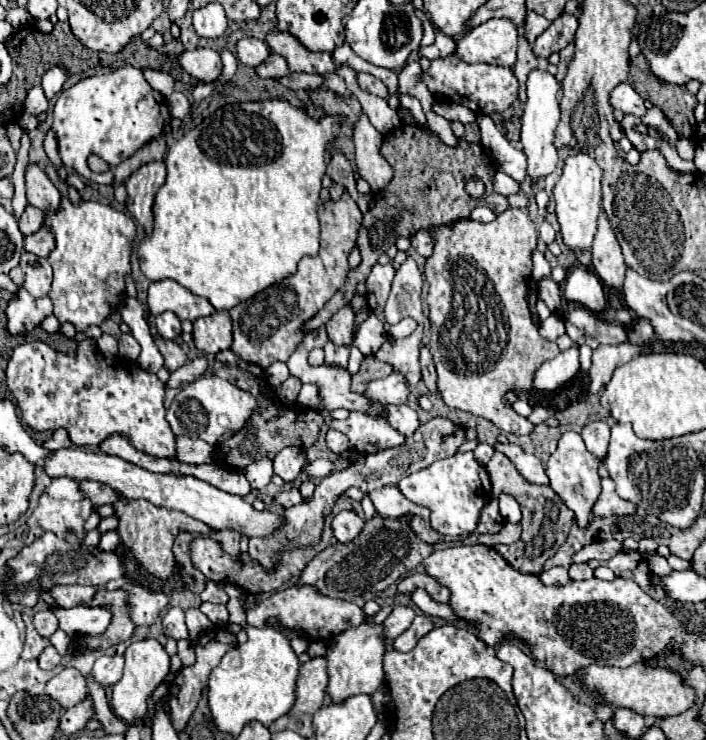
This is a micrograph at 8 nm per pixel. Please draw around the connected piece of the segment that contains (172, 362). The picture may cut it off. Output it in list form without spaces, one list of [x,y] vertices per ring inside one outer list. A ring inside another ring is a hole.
[[[155,336],[155,344],[157,344],[157,348],[161,350],[161,354],[163,354],[163,358],[165,358],[165,368],[167,368],[169,372],[173,372],[175,368],[179,368],[179,366],[183,366],[183,364],[187,362],[187,356],[185,356],[185,352],[179,348],[177,342],[165,340],[165,338],[161,338],[161,336]]]

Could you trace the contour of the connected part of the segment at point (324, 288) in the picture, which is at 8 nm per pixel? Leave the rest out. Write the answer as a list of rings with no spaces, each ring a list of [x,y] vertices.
[[[343,192],[339,200],[329,198],[327,202],[321,202],[317,214],[321,222],[319,254],[315,258],[309,258],[309,256],[303,258],[295,274],[287,276],[283,282],[269,286],[261,294],[255,294],[253,298],[229,310],[233,320],[231,350],[243,360],[255,362],[261,368],[267,368],[277,360],[285,362],[287,356],[291,356],[291,352],[297,348],[299,340],[303,338],[303,332],[301,332],[303,322],[315,316],[325,306],[325,302],[343,286],[347,278],[347,272],[349,272],[347,258],[349,258],[349,252],[355,248],[357,230],[363,214],[359,212],[349,192]]]

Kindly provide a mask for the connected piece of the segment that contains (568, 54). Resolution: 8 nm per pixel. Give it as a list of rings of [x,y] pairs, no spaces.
[[[569,42],[563,50],[559,50],[559,64],[557,64],[557,68],[559,68],[559,72],[557,72],[557,80],[559,80],[559,82],[561,82],[563,76],[565,76],[567,64],[573,60],[573,52],[575,52],[575,44],[573,44],[573,42]]]

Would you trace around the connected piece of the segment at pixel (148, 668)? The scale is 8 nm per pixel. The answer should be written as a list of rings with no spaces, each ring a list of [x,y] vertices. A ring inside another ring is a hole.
[[[145,638],[139,642],[131,642],[125,650],[125,672],[123,678],[113,686],[113,710],[119,718],[123,718],[125,722],[135,722],[139,718],[145,716],[147,712],[147,698],[151,696],[151,688],[155,688],[159,682],[163,682],[163,678],[169,674],[171,668],[171,660],[169,654],[165,652],[165,648],[161,646],[159,640],[155,638]]]

